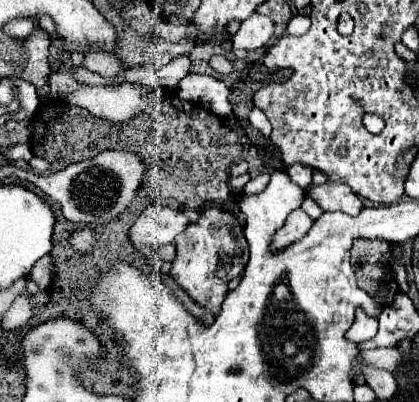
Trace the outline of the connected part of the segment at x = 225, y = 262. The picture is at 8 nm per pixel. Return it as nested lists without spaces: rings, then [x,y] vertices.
[[[218,207],[202,209],[200,219],[190,223],[176,241],[176,259],[170,275],[174,281],[212,315],[220,313],[222,301],[228,295],[228,281],[240,277],[248,263],[248,241],[238,219]]]

